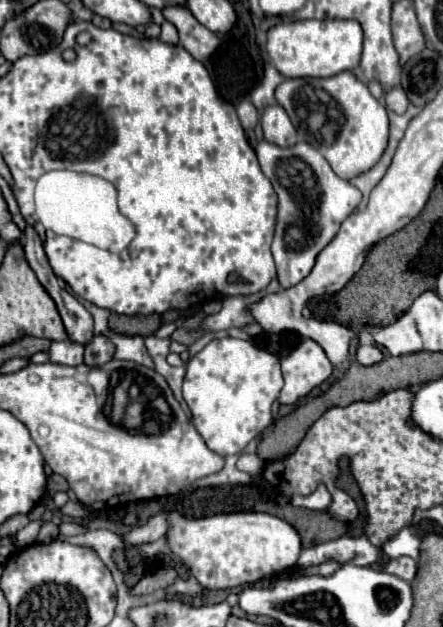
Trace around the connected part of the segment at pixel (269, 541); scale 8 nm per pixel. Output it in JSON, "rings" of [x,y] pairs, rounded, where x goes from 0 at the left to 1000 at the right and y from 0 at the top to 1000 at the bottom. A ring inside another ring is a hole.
{"rings":[[[528,817],[454,826],[381,820],[377,861],[391,887],[409,893],[472,941],[571,931],[589,922],[652,909],[679,884],[679,855],[643,829],[594,817]]]}

